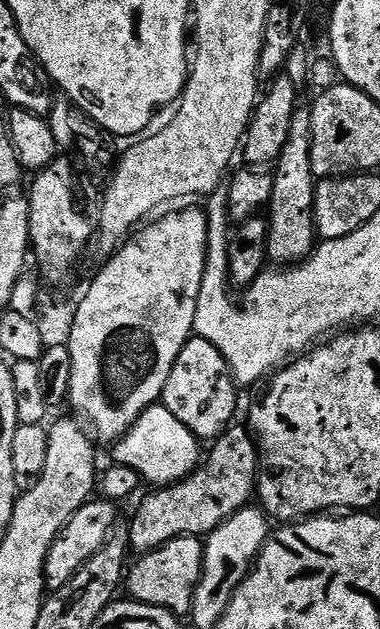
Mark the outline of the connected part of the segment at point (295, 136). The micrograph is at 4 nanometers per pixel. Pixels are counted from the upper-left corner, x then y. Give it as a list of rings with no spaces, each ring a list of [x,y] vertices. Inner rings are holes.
[[[305,102],[298,103],[295,114],[291,114],[291,131],[287,134],[287,142],[283,146],[283,154],[275,162],[272,169],[273,193],[267,205],[267,219],[269,221],[269,254],[268,259],[281,260],[286,265],[292,266],[305,259],[315,247],[318,239],[315,221],[313,219],[313,203],[317,189],[315,177],[311,170],[311,142],[313,141],[313,110]]]

